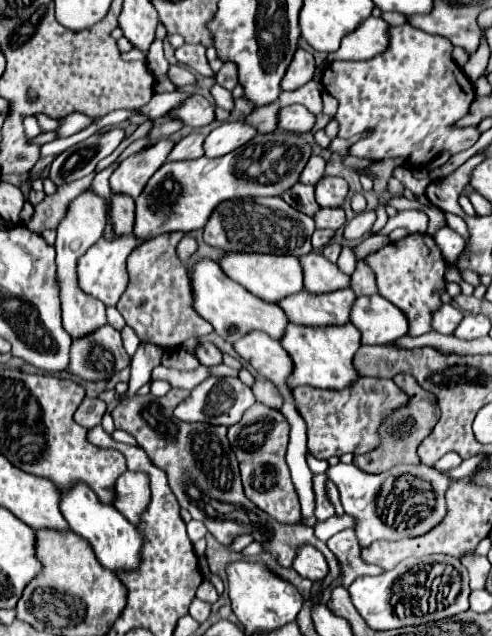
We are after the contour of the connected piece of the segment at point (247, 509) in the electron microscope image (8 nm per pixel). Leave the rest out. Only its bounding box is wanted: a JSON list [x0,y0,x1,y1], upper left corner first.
[111,389,341,593]

